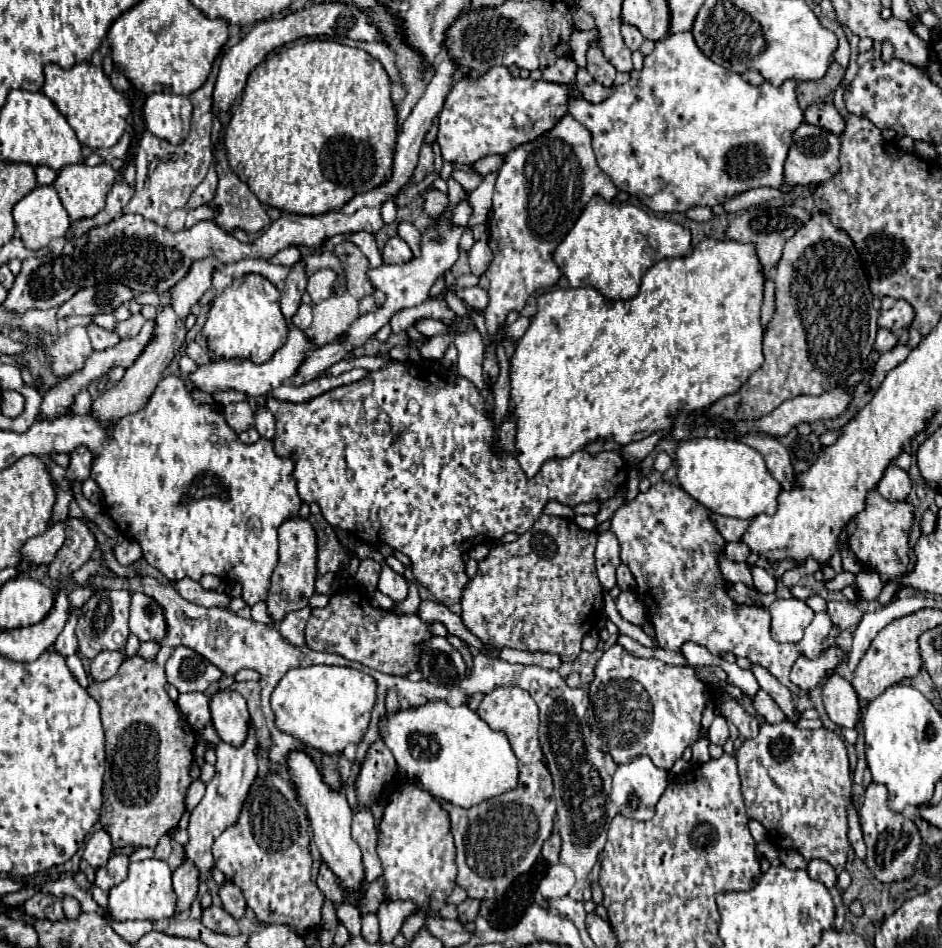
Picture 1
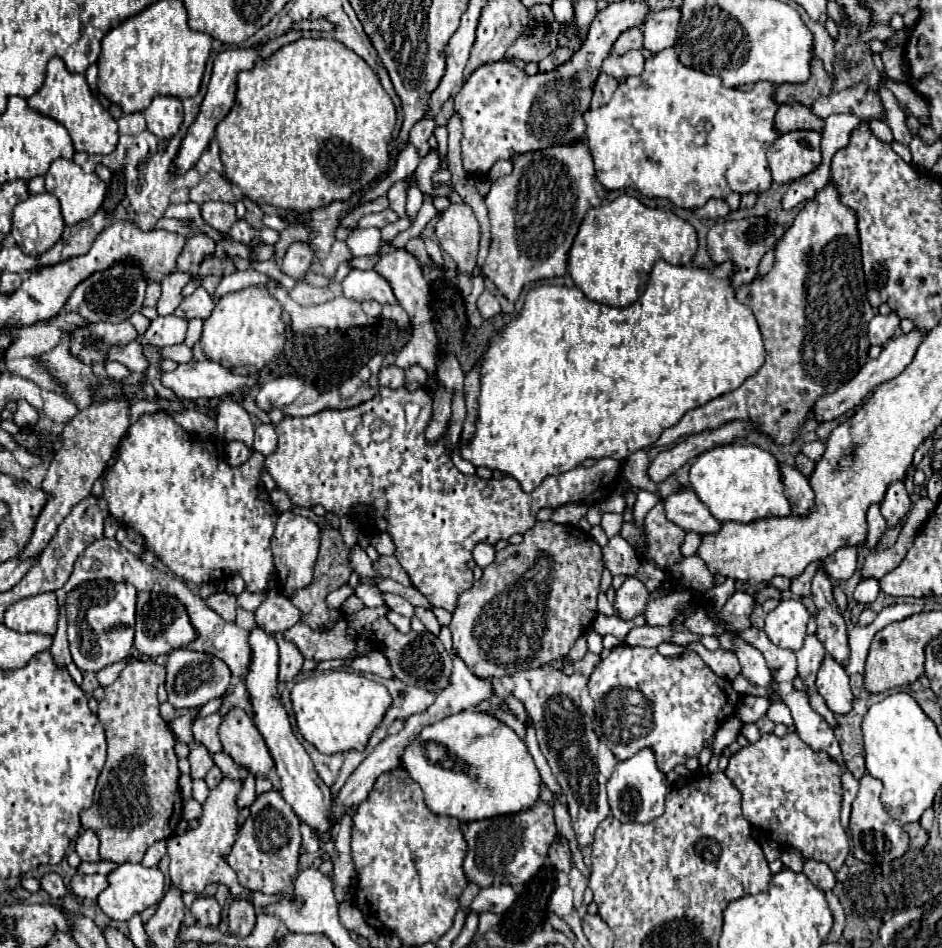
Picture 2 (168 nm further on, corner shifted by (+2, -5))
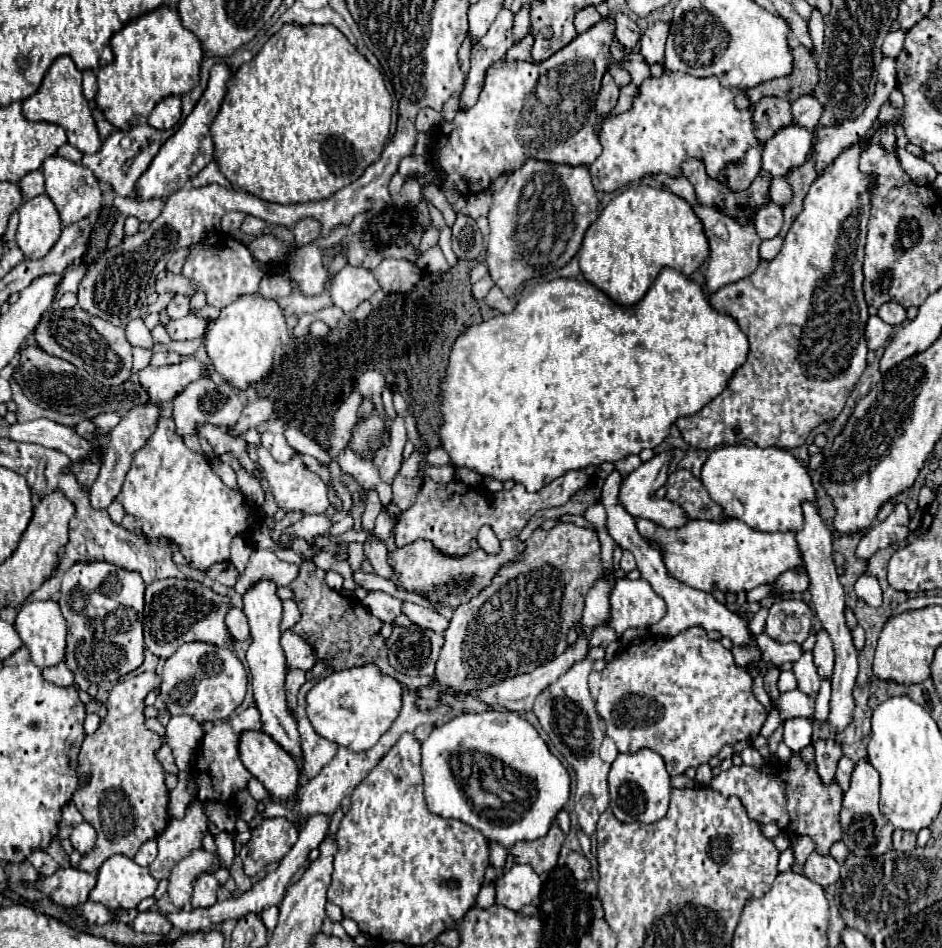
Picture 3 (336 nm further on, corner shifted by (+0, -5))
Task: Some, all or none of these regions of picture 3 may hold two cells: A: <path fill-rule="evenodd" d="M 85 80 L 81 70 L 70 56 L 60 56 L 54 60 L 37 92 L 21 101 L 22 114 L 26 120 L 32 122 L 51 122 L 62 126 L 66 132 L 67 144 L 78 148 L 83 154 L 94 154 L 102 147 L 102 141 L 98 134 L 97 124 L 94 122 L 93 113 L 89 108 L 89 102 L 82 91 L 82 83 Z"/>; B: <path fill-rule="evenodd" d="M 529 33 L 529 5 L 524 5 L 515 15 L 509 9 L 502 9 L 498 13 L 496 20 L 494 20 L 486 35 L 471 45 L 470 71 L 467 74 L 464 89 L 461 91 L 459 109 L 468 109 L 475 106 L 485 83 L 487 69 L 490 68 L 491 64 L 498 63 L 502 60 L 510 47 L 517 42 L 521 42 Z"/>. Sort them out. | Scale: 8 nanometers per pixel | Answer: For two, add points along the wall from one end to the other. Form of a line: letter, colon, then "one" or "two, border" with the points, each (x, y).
A: one
B: two, border (515, 15), (512, 22), (513, 43)

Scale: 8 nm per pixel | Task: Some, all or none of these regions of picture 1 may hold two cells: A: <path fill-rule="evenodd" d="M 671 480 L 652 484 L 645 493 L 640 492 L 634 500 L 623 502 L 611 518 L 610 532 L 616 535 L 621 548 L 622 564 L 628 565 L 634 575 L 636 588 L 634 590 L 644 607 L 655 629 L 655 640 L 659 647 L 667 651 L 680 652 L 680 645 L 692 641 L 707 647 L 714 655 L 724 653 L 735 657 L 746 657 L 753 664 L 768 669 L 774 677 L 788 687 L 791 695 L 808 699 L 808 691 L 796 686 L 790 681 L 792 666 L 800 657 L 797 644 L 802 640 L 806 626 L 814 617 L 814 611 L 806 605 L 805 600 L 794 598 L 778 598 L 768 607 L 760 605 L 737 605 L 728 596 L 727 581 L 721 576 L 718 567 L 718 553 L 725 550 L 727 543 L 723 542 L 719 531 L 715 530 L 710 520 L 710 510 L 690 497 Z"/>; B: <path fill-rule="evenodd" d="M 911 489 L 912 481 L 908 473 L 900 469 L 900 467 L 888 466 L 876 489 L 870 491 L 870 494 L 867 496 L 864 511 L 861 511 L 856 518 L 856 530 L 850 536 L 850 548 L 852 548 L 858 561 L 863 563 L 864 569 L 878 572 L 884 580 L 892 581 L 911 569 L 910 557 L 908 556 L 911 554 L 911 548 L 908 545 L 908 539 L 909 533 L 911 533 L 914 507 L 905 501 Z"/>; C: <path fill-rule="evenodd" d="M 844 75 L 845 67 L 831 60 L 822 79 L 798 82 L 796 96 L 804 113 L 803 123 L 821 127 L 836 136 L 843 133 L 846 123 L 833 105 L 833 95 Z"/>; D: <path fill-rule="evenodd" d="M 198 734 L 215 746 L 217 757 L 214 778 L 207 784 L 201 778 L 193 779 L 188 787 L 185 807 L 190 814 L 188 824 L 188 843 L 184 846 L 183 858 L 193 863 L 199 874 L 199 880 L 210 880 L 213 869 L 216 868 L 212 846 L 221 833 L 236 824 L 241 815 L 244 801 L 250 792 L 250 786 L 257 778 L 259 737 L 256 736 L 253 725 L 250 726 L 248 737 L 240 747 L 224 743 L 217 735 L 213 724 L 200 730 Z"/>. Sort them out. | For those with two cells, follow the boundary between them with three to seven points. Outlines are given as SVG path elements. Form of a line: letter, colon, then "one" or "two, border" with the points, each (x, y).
A: two, border (767, 608), (767, 613), (770, 617), (770, 635), (781, 643), (796, 644)
B: two, border (874, 490), (889, 500), (904, 500)
C: two, border (832, 102), (812, 102), (802, 109)
D: two, border (206, 784), (204, 793), (191, 811)

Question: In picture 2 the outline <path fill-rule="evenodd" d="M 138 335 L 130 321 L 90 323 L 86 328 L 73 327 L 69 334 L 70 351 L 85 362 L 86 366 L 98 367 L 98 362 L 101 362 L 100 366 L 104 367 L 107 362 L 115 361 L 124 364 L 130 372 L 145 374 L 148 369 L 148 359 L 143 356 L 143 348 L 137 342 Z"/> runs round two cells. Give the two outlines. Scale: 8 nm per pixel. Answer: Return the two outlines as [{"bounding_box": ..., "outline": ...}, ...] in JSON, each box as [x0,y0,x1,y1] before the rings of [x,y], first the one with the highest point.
[{"bounding_box":[70,321,138,367],"outline":[[[130,321],[110,323],[90,323],[86,328],[73,327],[70,338],[70,351],[78,356],[86,366],[104,367],[107,352],[112,345],[126,345],[137,340],[138,332]]]},{"bounding_box":[107,340,148,374],"outline":[[[137,340],[126,345],[112,345],[107,352],[107,361],[124,364],[130,372],[145,374],[148,369],[148,359],[143,356],[143,348]]]}]

